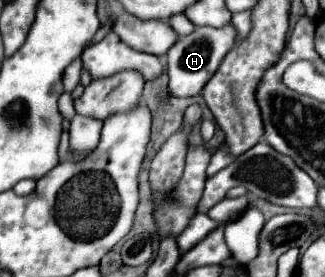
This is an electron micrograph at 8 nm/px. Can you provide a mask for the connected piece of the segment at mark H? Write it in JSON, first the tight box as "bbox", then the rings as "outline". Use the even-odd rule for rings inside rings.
{"bbox":[166,24,236,98],"outline":[[[232,24],[224,28],[196,28],[190,36],[180,38],[166,54],[166,72],[168,72],[168,94],[176,98],[190,98],[202,92],[206,82],[214,76],[220,66],[220,60],[236,44],[236,30]]]}

